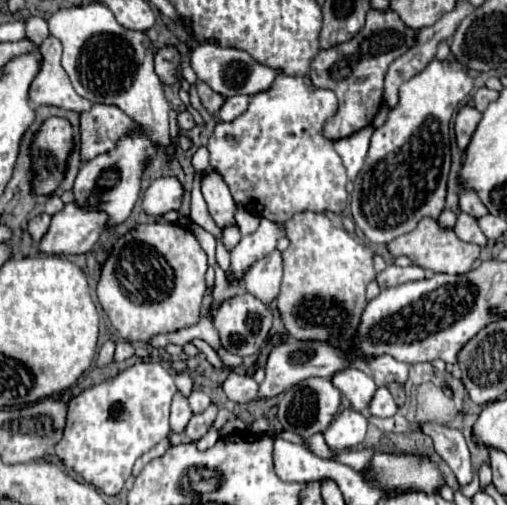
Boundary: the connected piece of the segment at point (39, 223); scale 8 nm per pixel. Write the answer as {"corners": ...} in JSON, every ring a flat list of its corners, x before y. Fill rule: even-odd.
{"corners":[[45,212,33,216,33,218,27,222,27,232,33,236,35,242,43,238,43,234,45,234,47,228,49,228,49,222,51,222,51,216,45,214]]}

